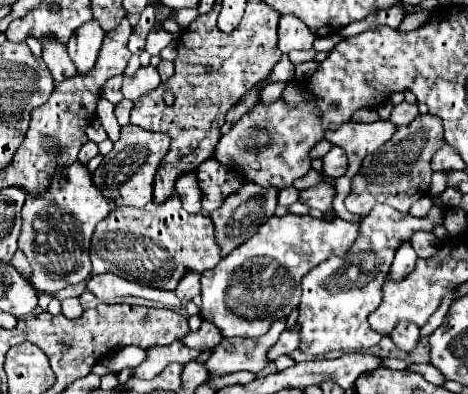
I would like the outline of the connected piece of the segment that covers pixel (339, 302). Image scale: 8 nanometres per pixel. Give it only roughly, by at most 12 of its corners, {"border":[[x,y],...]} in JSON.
{"border":[[386,204],[342,258],[302,278],[300,350],[360,352],[382,334],[398,242],[432,232],[448,208],[414,218]]}

